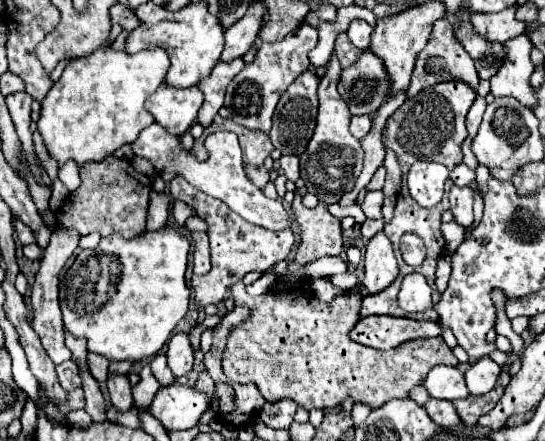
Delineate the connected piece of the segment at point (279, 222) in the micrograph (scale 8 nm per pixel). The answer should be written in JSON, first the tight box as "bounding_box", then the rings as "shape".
{"bounding_box":[131,123,291,229],"shape":[[[153,123],[147,129],[141,131],[139,139],[135,143],[131,143],[131,149],[137,157],[143,157],[147,161],[153,163],[155,171],[163,177],[163,179],[171,179],[175,175],[185,177],[187,183],[191,183],[195,189],[221,199],[231,211],[235,211],[237,215],[241,215],[243,219],[259,225],[259,227],[267,227],[267,229],[287,229],[291,227],[291,213],[283,207],[281,199],[267,199],[261,189],[257,185],[253,185],[249,181],[249,177],[243,171],[243,163],[241,163],[241,147],[237,141],[235,133],[229,131],[217,131],[213,135],[207,137],[207,151],[209,151],[209,159],[207,161],[197,161],[179,141],[179,137],[173,137],[171,133],[165,133],[165,129],[161,129],[161,125]]]}

